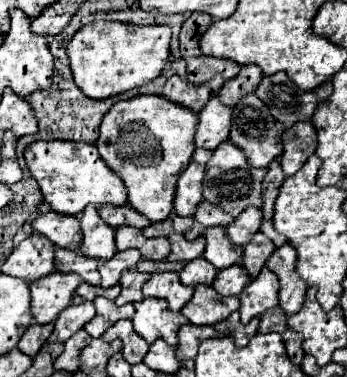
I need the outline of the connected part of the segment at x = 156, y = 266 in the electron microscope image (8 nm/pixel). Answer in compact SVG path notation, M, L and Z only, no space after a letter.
M140 259L140 263L136 265L138 271L146 271L146 273L160 273L160 271L180 271L184 267L184 263L170 263L170 261L148 261L148 259Z

